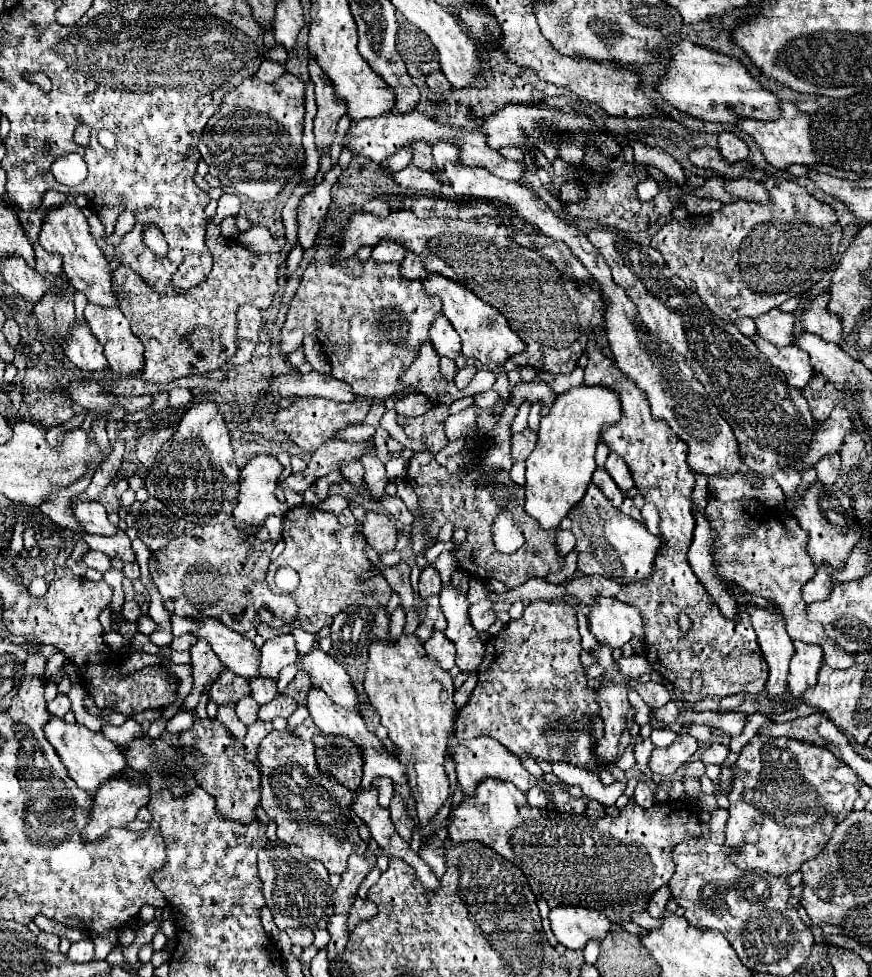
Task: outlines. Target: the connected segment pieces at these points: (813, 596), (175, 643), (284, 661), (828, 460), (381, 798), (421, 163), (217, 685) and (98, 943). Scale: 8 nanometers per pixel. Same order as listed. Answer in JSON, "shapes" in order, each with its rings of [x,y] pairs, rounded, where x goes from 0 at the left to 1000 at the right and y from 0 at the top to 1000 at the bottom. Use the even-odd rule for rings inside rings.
{"shapes":[[[[943,576],[938,578],[933,591],[929,595],[922,597],[920,601],[920,613],[924,617],[933,617],[933,615],[943,615],[950,611],[952,607],[952,599],[954,599],[954,593],[952,593],[952,578],[950,576]]],[[[211,648],[211,650],[206,650],[206,652],[200,652],[195,662],[197,662],[200,666],[213,666],[213,664],[218,664],[222,658],[225,658],[225,652],[220,652],[220,648]]],[[[319,650],[314,654],[307,654],[300,660],[300,677],[298,677],[298,691],[307,691],[312,695],[319,695],[321,685],[337,679],[342,675],[339,668],[339,654],[337,650]]],[[[952,464],[950,468],[943,468],[936,476],[933,476],[936,484],[938,484],[938,490],[945,494],[945,496],[954,496],[961,488],[961,482],[963,482],[963,468],[961,464]]],[[[433,795],[433,799],[429,799],[429,806],[433,808],[433,822],[438,826],[445,826],[445,822],[452,814],[452,801],[445,795]]],[[[470,144],[466,148],[470,155],[472,155],[472,167],[477,171],[484,171],[484,173],[498,173],[495,169],[495,157],[493,157],[493,148],[489,144]]],[[[257,685],[250,695],[242,701],[241,716],[247,720],[264,720],[264,718],[273,718],[278,711],[284,709],[284,697],[275,695],[273,691],[264,689],[261,685]]],[[[128,951],[122,957],[111,956],[107,959],[109,970],[108,982],[119,983],[135,964],[135,953]]]]}

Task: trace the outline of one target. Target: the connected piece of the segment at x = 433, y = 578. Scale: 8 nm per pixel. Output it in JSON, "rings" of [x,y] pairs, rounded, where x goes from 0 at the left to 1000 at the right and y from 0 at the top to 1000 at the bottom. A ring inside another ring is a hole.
{"rings":[[[491,578],[484,582],[482,586],[482,595],[479,595],[479,605],[482,609],[502,609],[507,603],[507,593],[500,580]]]}

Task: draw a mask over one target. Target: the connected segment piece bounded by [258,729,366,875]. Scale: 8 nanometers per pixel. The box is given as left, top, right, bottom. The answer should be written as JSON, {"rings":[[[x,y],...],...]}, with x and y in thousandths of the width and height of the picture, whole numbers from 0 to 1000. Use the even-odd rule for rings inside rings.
{"rings":[[[330,746],[328,748],[310,748],[296,767],[298,777],[298,789],[300,789],[300,828],[305,834],[317,842],[317,853],[321,861],[342,865],[349,875],[365,879],[372,883],[376,894],[392,896],[397,892],[399,877],[406,869],[415,875],[420,869],[420,863],[411,855],[411,844],[406,842],[401,834],[401,824],[405,820],[405,812],[388,801],[376,791],[369,791],[360,773],[360,760],[344,760]]]}

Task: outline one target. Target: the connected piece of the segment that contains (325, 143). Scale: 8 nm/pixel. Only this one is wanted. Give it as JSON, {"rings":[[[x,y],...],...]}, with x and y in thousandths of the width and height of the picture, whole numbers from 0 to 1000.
{"rings":[[[356,56],[353,73],[356,73],[356,81],[362,87],[365,118],[360,122],[360,138],[362,138],[362,148],[367,153],[367,159],[369,159],[372,155],[376,155],[378,146],[383,144],[388,122],[399,114],[399,107],[392,99],[385,97],[383,87],[378,85],[378,79],[369,73],[369,69],[365,69],[365,62],[360,60],[360,56]]]}

